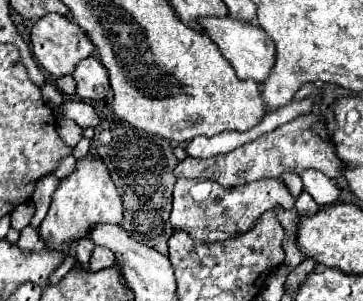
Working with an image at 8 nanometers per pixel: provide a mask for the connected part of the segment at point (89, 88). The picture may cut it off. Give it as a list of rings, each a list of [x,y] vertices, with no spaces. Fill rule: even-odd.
[[[94,56],[80,62],[72,76],[74,76],[76,84],[78,84],[76,94],[82,100],[104,100],[108,96],[108,92],[110,92],[106,68]]]

